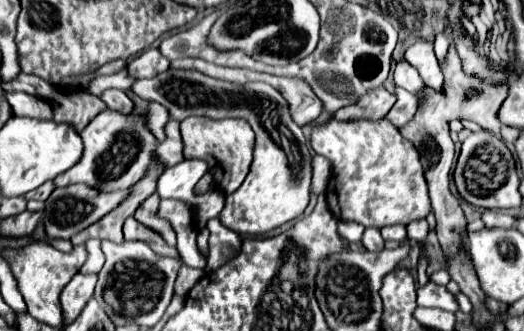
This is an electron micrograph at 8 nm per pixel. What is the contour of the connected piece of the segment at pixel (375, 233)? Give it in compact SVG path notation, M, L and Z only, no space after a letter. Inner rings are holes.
M365 229L361 243L365 245L367 251L383 251L383 239L381 239L379 229Z

